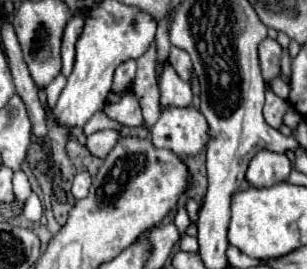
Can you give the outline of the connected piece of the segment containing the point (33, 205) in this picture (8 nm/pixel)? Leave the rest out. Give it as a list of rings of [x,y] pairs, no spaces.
[[[32,193],[32,195],[28,197],[26,205],[24,205],[24,217],[26,217],[26,219],[30,219],[30,221],[40,221],[42,211],[44,211],[44,209],[42,209],[42,203],[40,203],[38,195],[36,195],[36,193]]]

